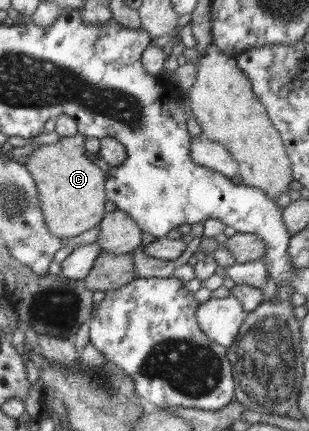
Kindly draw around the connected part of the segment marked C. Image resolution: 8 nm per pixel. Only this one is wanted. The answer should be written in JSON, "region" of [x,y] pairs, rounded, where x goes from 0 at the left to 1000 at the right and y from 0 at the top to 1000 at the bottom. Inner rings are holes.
{"region":[[[201,316],[168,334],[123,336],[78,378],[110,413],[136,494],[165,543],[230,552],[314,524],[337,503],[340,401],[278,364],[278,316]]]}

